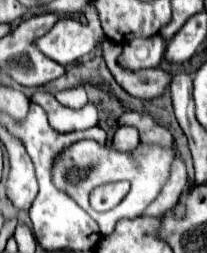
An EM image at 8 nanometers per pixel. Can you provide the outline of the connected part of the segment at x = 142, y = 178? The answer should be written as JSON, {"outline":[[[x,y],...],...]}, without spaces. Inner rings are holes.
{"outline":[[[80,140],[80,142],[74,142],[72,146],[68,146],[61,154],[58,154],[58,158],[52,166],[53,183],[62,192],[68,192],[68,196],[72,196],[72,200],[76,200],[96,220],[102,234],[110,234],[118,220],[140,216],[144,212],[144,208],[158,196],[158,192],[162,190],[162,186],[164,186],[164,182],[170,174],[172,158],[174,158],[172,148],[162,148],[162,146],[154,146],[154,144],[150,144],[150,146],[140,144],[132,152],[118,152],[110,142],[106,146],[100,146],[94,140]],[[86,166],[94,166],[94,170],[88,174],[86,180],[76,184],[66,180],[69,170],[72,168],[86,168]],[[118,180],[128,180],[130,182],[130,192],[126,194],[126,198],[116,208],[112,208],[104,214],[97,214],[89,204],[90,192],[96,186],[102,186],[102,184],[108,184],[108,182],[118,182]]]}

